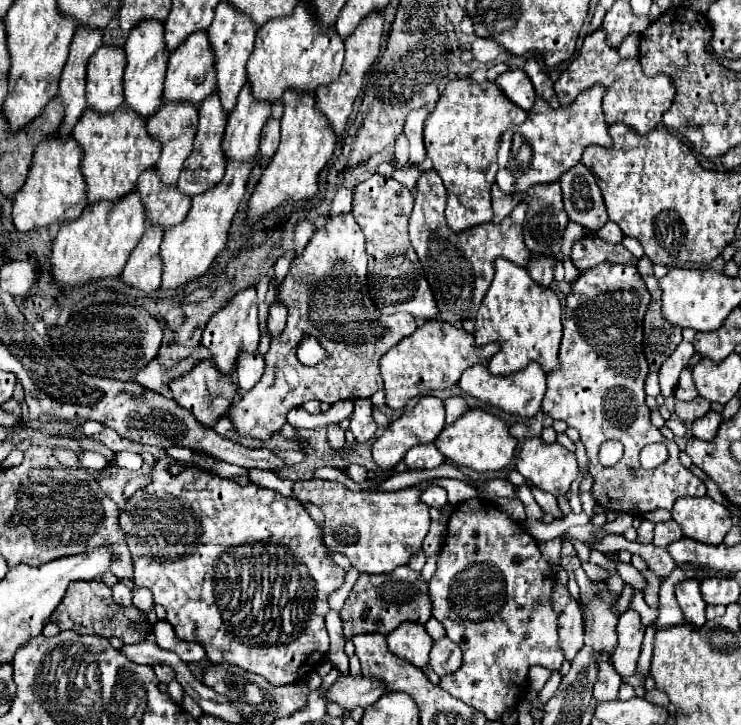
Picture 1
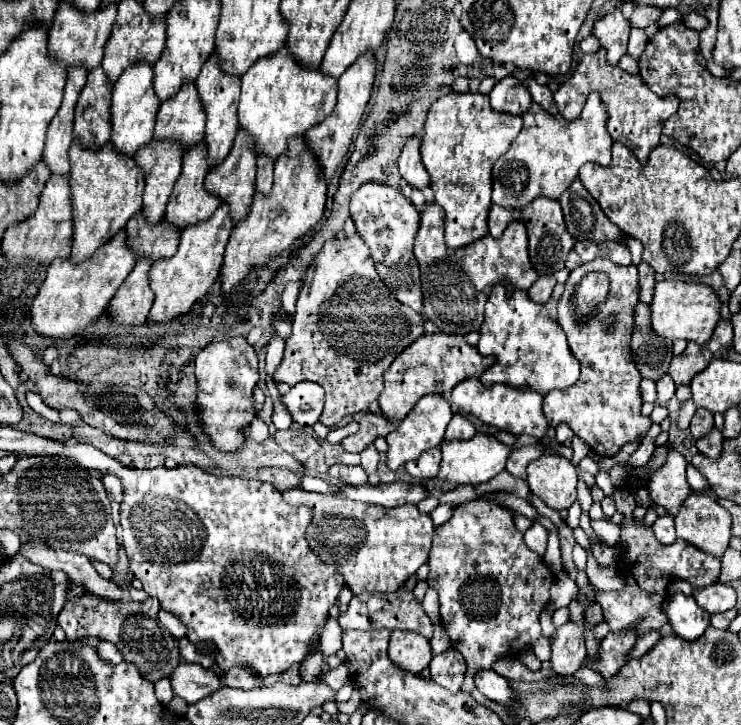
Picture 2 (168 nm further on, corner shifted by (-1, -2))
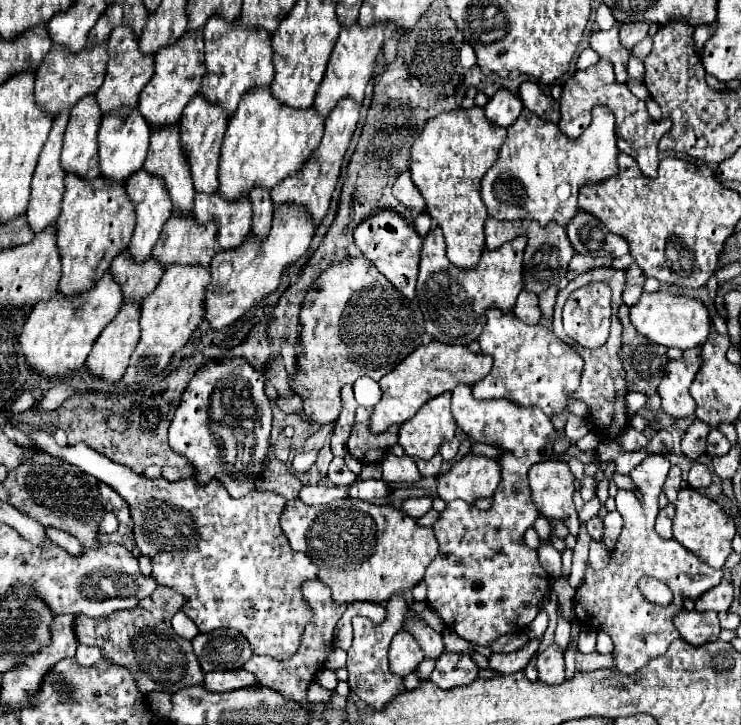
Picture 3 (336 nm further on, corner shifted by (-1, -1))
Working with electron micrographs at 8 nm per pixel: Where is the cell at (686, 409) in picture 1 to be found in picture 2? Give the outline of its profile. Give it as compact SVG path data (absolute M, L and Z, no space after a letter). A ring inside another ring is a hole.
M697 408L693 420L691 420L691 426L689 426L689 432L693 438L701 438L703 434L709 432L709 428L713 428L713 414L711 412L705 412L705 408Z

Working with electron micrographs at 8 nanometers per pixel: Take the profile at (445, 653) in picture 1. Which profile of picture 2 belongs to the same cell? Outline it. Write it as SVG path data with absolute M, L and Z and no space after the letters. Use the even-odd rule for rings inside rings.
M449 648L449 650L433 656L429 670L431 670L433 682L437 682L439 686L443 686L451 692L459 692L463 678L465 678L465 660L463 660L461 652L457 652L455 648Z

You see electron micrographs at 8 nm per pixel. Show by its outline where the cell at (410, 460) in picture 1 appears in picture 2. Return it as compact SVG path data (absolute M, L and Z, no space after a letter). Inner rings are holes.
M429 448L429 452L423 452L417 460L411 460L409 464L405 464L405 470L415 478L429 480L429 478L437 476L439 462L441 462L441 450Z

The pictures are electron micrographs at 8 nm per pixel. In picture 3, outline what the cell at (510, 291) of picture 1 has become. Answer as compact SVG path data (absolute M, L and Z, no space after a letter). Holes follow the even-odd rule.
M499 309L487 311L487 323L479 335L481 353L493 357L489 375L473 385L475 399L507 399L521 407L539 407L545 415L557 415L565 409L573 389L579 387L583 359L577 351L557 339L543 325L525 325L513 313L503 315Z

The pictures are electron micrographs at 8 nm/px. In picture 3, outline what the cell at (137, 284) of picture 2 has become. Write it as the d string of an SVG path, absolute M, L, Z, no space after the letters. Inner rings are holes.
M123 303L119 315L103 329L103 333L99 335L99 339L93 345L91 355L87 357L85 371L91 377L103 379L107 385L117 383L123 377L127 363L129 363L129 357L131 357L131 351L137 347L137 341L139 341L139 315L141 313L139 313L137 303Z

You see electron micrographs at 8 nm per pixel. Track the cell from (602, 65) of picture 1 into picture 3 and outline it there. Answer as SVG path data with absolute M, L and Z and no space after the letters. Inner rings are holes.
M599 59L593 67L585 69L585 71L577 71L563 85L563 95L559 99L559 105L561 105L559 129L563 135L569 135L569 137L577 137L587 129L587 125L591 121L591 109L595 105L609 107L611 113L615 115L619 151L631 155L637 161L637 165L645 177L651 177L651 179L657 177L657 165L659 165L657 145L659 145L659 139L671 129L671 123L669 123L669 119L661 119L659 123L655 123L645 109L645 101L637 99L627 89L627 85L617 85L617 81L613 77L613 65L609 63L609 59Z

